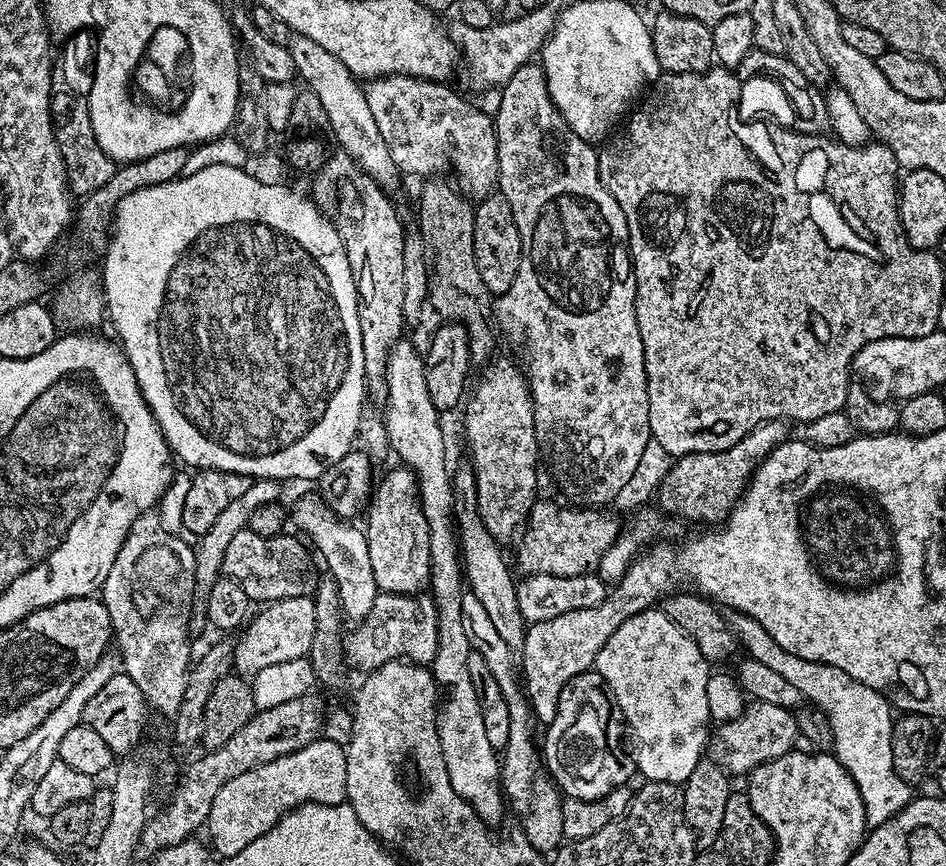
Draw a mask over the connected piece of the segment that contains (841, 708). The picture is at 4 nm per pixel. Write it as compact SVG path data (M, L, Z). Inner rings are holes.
M733 615L730 623L743 651L745 648L748 651L745 653L751 659L782 674L786 682L793 684L803 694L809 705L827 714L830 730L834 730L835 758L854 778L862 794L862 806L866 810L869 825L886 824L893 820L913 800L914 788L898 778L894 770L894 750L890 750L894 712L890 701L870 690L870 686L862 686L862 682L850 678L844 670L838 670L838 666L810 662L782 650L782 646L770 638L763 626L749 616Z

